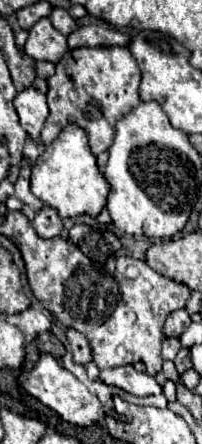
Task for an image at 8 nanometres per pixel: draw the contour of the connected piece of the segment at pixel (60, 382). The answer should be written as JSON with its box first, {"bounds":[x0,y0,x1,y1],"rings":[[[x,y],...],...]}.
{"bounds":[20,354,116,426],"rings":[[[42,354],[40,360],[38,360],[38,364],[30,372],[26,372],[26,376],[20,378],[20,380],[22,380],[22,388],[26,392],[30,392],[34,398],[38,398],[44,406],[48,406],[54,412],[58,412],[70,424],[76,424],[76,426],[92,426],[100,418],[116,416],[113,406],[114,396],[112,396],[110,402],[102,404],[100,398],[96,398],[92,392],[88,392],[88,388],[74,374],[70,374],[66,368],[62,368],[58,364],[58,360],[54,356],[50,356],[50,354]]]}

